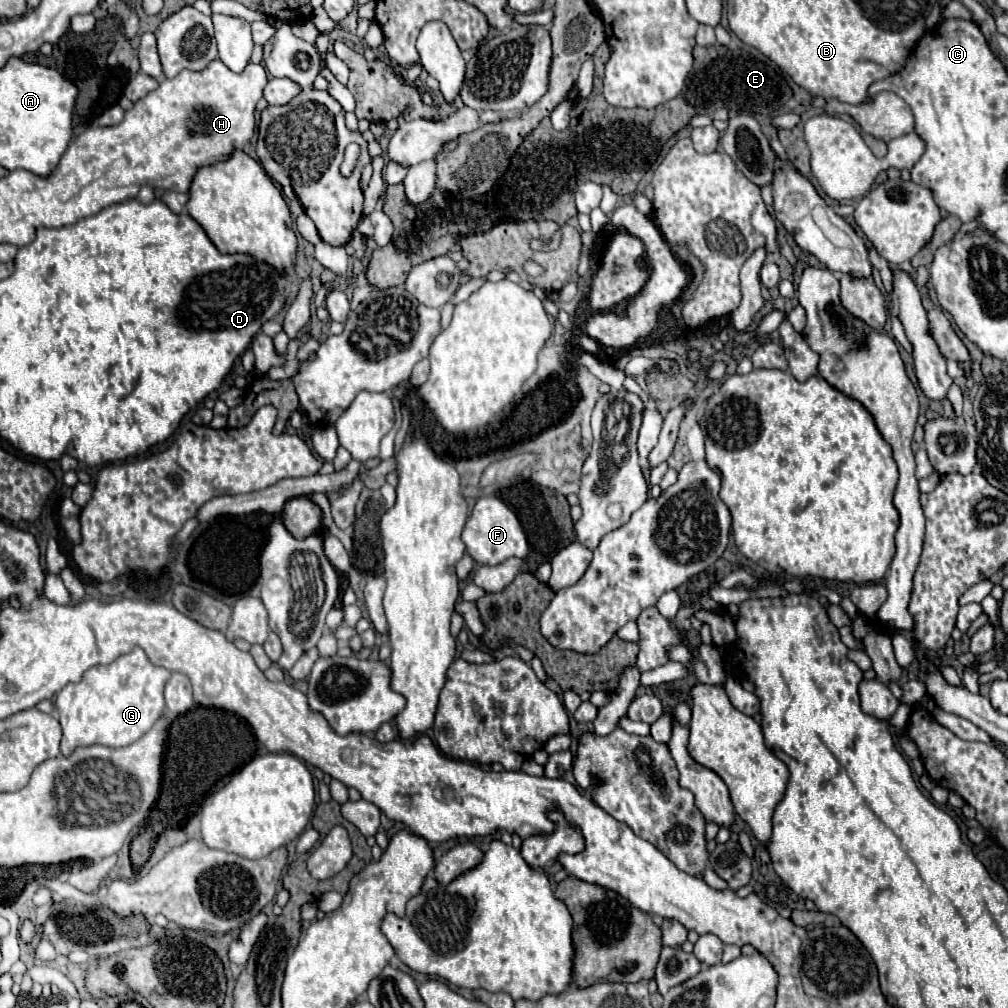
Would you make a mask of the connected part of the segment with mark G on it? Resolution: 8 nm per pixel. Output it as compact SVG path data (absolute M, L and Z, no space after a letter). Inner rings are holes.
M141 648L119 656L109 666L89 668L81 682L67 684L55 696L55 710L63 728L61 754L71 756L75 748L91 744L123 748L139 740L165 710L163 688L169 676L171 672L153 666Z

